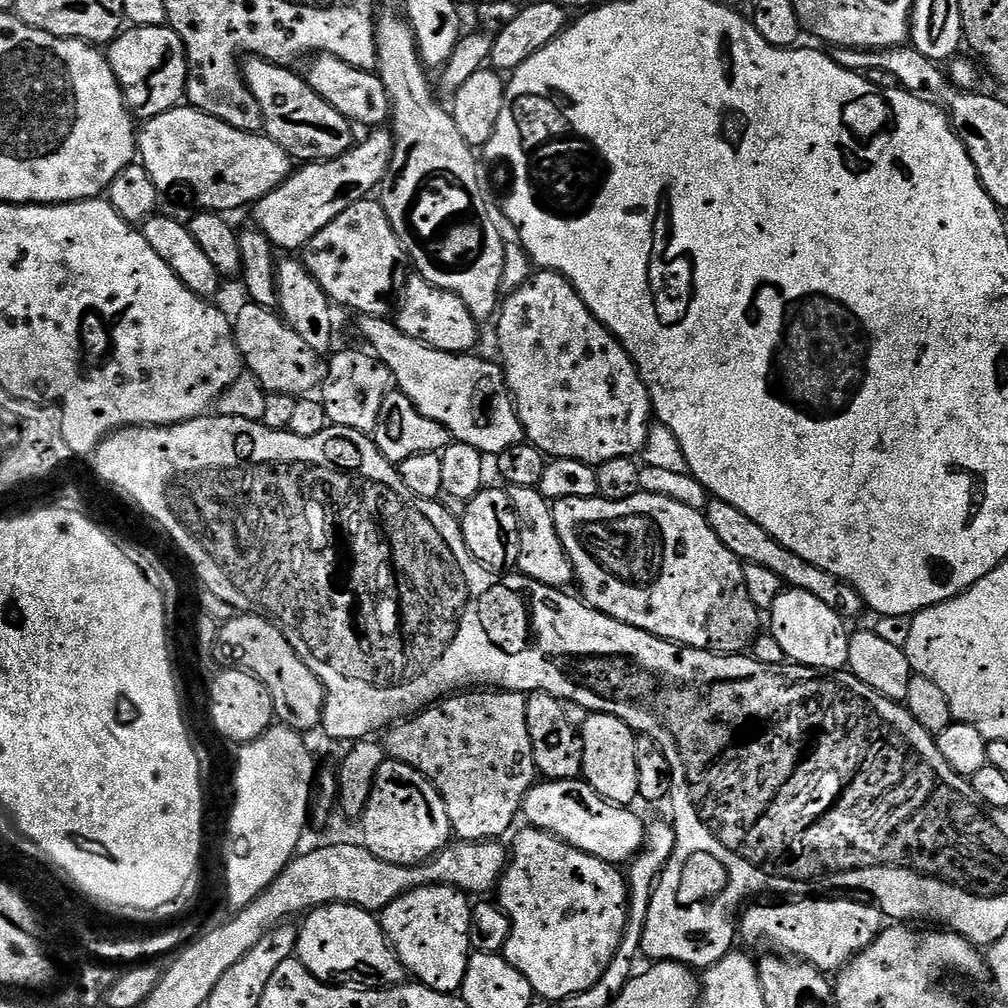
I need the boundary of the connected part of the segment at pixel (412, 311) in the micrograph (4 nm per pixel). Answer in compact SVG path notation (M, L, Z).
M419 274L409 275L399 297L394 319L400 329L410 334L410 338L418 338L423 344L443 352L471 353L475 349L472 347L475 346L476 339L480 336L479 330L476 329L479 328L478 322L472 317L470 310L466 310L466 302L462 302L458 294L436 288Z

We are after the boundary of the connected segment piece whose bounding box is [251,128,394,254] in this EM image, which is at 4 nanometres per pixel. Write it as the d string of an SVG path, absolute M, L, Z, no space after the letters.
M384 128L373 129L364 141L353 143L349 152L343 152L335 160L318 160L297 167L277 188L270 190L266 198L257 200L251 209L255 227L272 243L272 247L292 254L318 234L342 210L354 206L354 202L367 200L384 183L384 175L392 161L394 136Z

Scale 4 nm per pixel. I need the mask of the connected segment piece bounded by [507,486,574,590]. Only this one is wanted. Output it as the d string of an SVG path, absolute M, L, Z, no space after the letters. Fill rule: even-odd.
M511 486L507 489L507 494L520 518L520 549L516 563L519 575L529 576L534 582L542 582L551 588L567 589L567 584L573 583L574 573L570 558L562 546L562 538L558 538L558 530L554 526L552 504L539 488Z

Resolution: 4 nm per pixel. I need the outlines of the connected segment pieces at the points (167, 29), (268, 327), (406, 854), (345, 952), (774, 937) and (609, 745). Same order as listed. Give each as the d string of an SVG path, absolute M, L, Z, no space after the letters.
M171 26L125 27L120 35L107 45L106 55L109 66L114 70L114 78L120 83L120 88L124 92L124 103L127 104L133 117L141 121L149 120L177 107L185 99L188 91L188 55L182 38L178 38L178 34Z
M244 302L234 312L232 333L236 335L236 345L240 351L243 367L264 388L265 393L277 392L287 396L304 398L317 387L322 380L322 360L290 326L272 308L263 308L260 304Z
M385 759L378 770L363 824L364 847L391 864L423 864L453 839L450 814L446 814L446 802L442 802L438 790L414 766L397 760Z
M323 904L303 917L296 938L295 955L319 980L331 981L361 968L368 976L377 976L384 986L405 983L406 973L396 951L388 943L379 919L365 908L353 904Z
M796 898L791 902L780 902L784 904L768 904L765 908L752 908L748 913L743 913L742 919L738 924L738 932L748 944L760 944L765 940L769 944L769 949L775 950L780 954L787 954L789 957L795 958L805 964L813 964L816 968L820 969L821 972L825 974L836 974L839 973L841 968L844 968L851 960L858 955L862 950L866 950L866 946L870 946L876 940L876 937L880 935L882 931L882 913L879 907L873 906L871 903L859 904L856 900L828 900L832 898Z
M593 712L583 717L584 728L579 729L580 740L584 743L582 762L584 763L583 779L589 786L612 804L632 806L637 803L638 790L638 762L636 761L637 733L626 722L617 716L605 712Z

